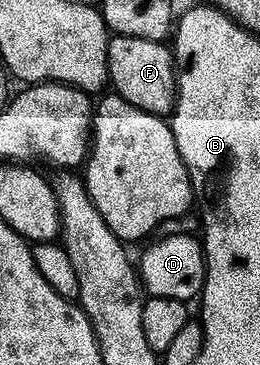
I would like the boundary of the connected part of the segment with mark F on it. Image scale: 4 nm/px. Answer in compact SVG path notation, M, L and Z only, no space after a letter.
M111 35L108 70L108 80L112 88L114 84L113 91L132 106L151 112L153 116L165 117L173 113L178 95L178 77L171 49L165 43L135 36Z

